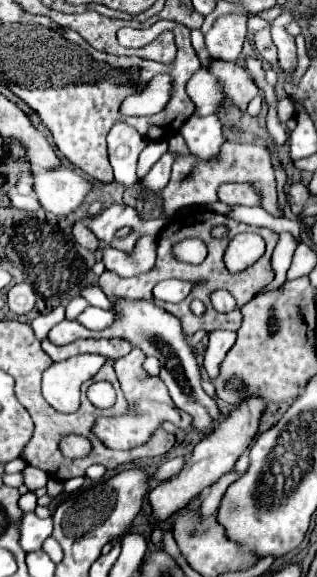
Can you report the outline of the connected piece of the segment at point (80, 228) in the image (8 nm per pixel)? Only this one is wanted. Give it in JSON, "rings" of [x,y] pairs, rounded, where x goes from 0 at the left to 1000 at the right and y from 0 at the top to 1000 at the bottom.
{"rings":[[[243,385],[243,388],[230,392],[230,409],[237,409],[237,416],[243,416],[256,426],[281,430],[287,437],[300,437],[300,433],[312,430],[306,409],[300,409],[262,385]]]}

